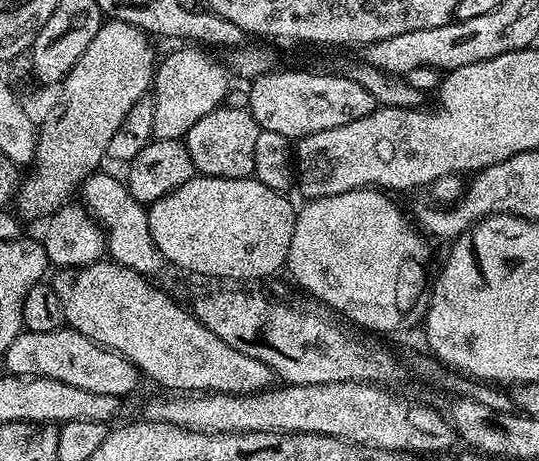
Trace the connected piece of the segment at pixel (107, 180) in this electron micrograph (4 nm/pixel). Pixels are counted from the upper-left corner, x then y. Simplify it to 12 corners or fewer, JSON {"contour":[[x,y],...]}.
{"contour":[[97,171],[82,207],[105,233],[106,255],[151,278],[161,257],[147,208],[120,177]]}

